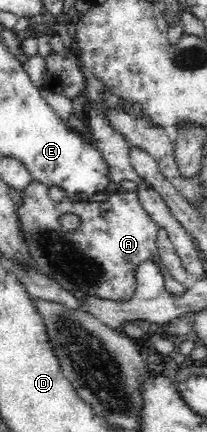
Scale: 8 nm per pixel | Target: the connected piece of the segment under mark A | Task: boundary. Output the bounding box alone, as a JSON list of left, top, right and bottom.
[16,180,187,301]

